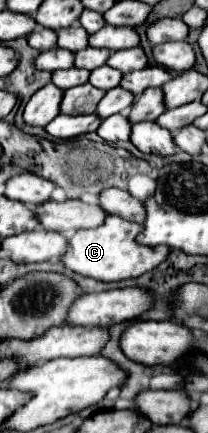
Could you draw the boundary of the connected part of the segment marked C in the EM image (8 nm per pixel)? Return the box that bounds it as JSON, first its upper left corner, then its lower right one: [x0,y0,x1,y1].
[62,216,170,282]

